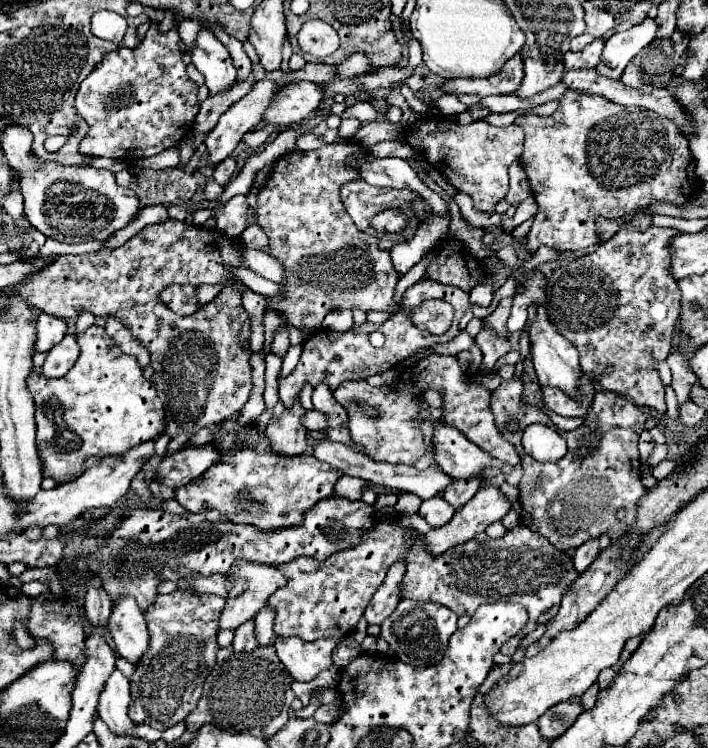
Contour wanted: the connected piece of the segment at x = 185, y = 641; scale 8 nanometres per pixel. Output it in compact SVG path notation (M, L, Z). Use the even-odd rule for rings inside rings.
M175 590L171 594L157 596L145 610L151 638L149 648L135 664L135 672L131 676L129 718L135 724L149 724L157 730L167 730L183 722L197 706L203 682L217 660L219 616L225 602L225 598L215 594L197 596L185 590Z

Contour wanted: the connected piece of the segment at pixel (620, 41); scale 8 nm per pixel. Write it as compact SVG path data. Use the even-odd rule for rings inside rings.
M645 18L641 24L633 26L631 30L627 32L619 32L619 34L613 34L605 48L603 48L603 54L601 54L601 60L599 64L595 66L595 70L601 74L601 76L607 76L607 78L621 78L625 66L645 48L653 42L655 38L655 32L657 32L657 24L655 20L651 18Z

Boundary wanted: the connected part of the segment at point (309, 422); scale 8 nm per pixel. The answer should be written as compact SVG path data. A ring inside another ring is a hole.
M317 410L307 412L305 418L303 418L303 422L305 422L305 428L307 428L307 430L327 428L327 418L325 418L325 414L321 414L321 412L317 412Z

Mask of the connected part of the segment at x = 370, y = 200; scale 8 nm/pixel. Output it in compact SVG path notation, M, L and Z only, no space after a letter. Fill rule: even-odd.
M353 180L341 188L341 200L345 204L347 214L353 218L359 230L367 230L371 226L373 214L395 208L403 210L403 202L415 200L417 194L409 190L385 190L369 186L365 180Z

